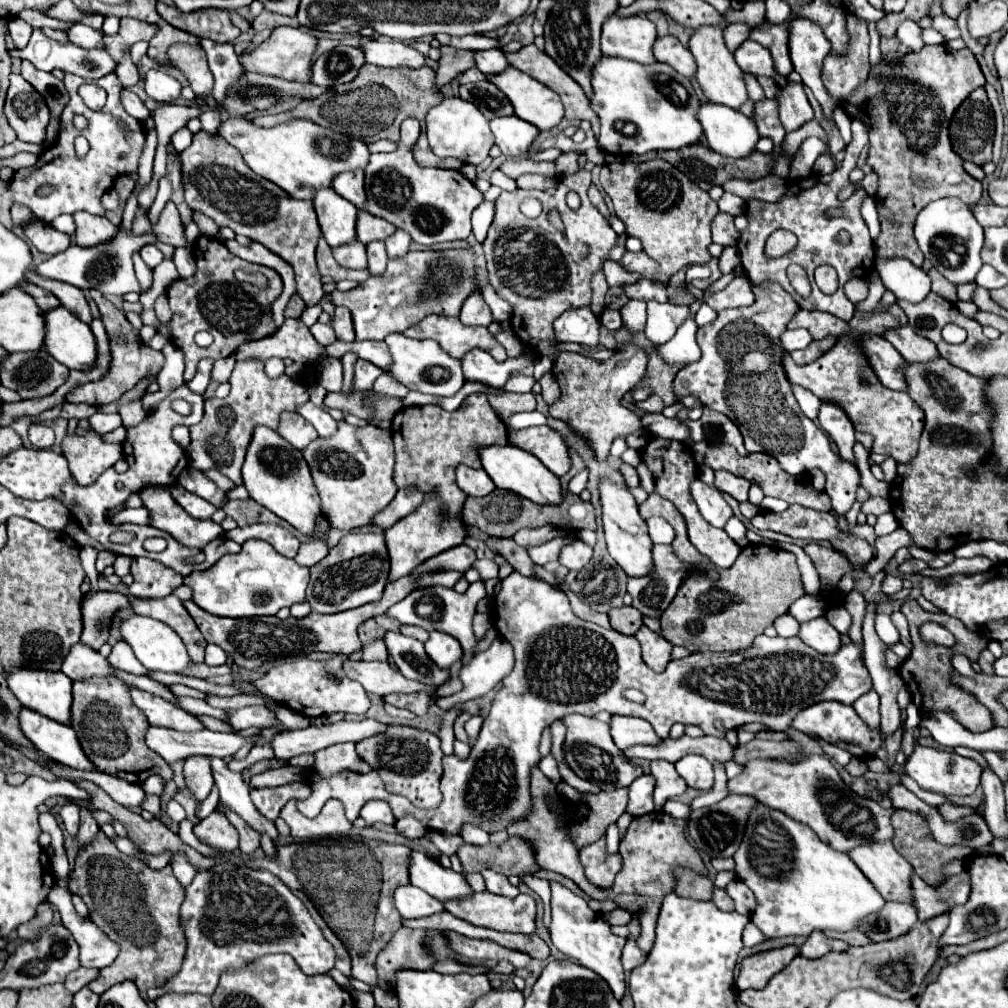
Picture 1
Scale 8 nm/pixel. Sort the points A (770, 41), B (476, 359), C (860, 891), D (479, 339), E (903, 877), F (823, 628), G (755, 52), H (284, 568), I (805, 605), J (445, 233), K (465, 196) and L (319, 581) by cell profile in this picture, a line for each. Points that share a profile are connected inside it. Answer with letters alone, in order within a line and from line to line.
A
B
C
D
E
F
G
H
I
J K
L

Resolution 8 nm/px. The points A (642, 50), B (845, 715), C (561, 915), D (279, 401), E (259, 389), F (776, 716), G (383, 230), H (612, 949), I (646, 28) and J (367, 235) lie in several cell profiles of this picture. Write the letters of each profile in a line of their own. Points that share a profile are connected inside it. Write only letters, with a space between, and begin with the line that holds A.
A I
B
C H
D E
F
G J

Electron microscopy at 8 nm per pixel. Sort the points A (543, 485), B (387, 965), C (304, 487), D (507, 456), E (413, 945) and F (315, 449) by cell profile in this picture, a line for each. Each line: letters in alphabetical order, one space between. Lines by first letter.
A D
B E
C
F

